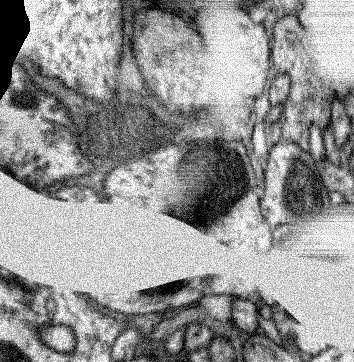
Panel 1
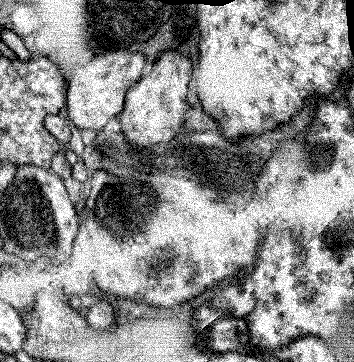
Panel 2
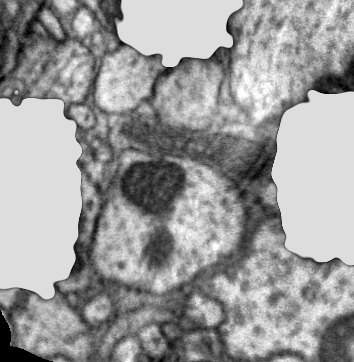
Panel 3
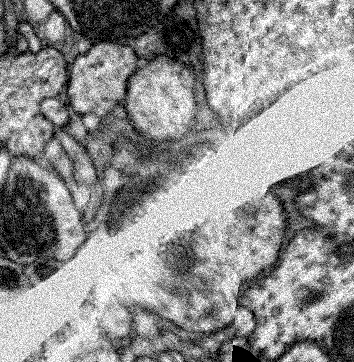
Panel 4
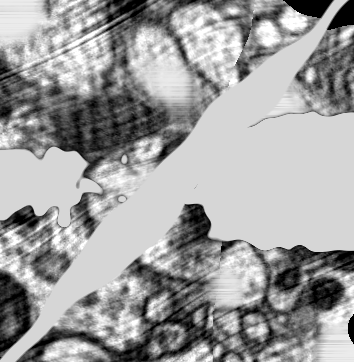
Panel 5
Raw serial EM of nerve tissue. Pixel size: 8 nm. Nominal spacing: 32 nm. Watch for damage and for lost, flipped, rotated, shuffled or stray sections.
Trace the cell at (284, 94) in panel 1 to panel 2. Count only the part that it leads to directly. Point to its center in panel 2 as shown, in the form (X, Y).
(59, 128)

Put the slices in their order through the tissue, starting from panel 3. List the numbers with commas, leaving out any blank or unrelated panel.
3, 2, 4, 5, 1

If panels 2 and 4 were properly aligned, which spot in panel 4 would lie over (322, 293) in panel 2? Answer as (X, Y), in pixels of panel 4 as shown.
(320, 298)

